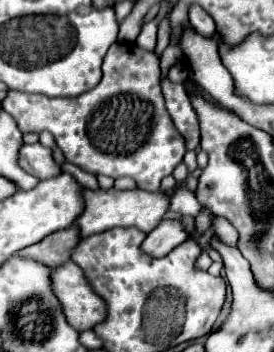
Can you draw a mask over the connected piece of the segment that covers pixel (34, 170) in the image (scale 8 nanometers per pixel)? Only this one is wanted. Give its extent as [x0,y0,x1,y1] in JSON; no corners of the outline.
[17,143,59,179]

